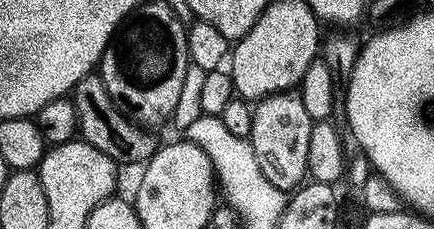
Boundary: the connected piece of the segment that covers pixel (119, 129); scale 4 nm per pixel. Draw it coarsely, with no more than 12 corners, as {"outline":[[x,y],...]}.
{"outline":[[96,72],[71,100],[80,140],[121,167],[141,167],[159,141],[111,104]]}

